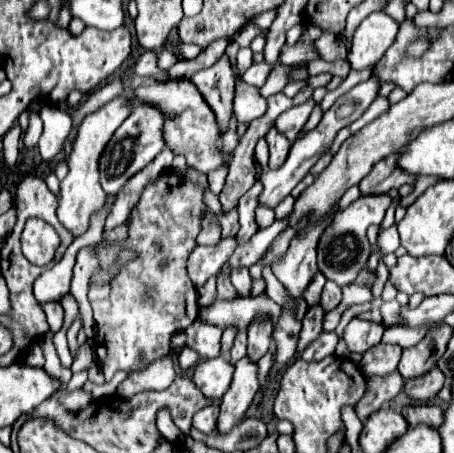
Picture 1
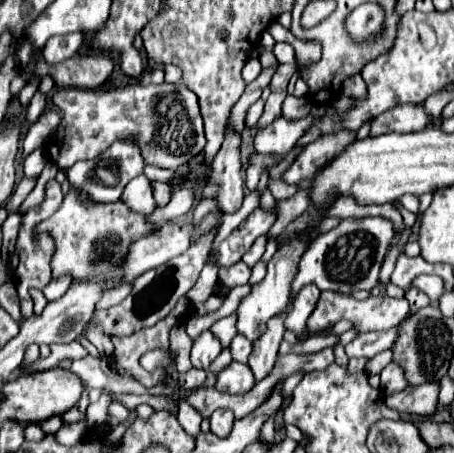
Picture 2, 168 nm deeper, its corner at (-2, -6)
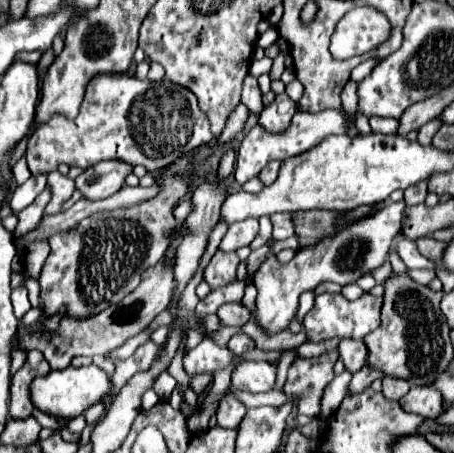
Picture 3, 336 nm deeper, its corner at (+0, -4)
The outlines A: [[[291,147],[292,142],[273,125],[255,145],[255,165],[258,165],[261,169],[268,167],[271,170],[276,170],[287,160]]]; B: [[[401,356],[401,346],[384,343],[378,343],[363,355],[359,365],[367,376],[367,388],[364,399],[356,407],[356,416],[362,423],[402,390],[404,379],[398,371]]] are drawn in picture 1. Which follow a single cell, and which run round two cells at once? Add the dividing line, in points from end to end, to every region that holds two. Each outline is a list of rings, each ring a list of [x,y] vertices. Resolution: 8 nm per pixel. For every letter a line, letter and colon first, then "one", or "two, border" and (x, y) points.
A: two, border (264, 137), (268, 149), (268, 166)
B: two, border (397, 371), (386, 375), (369, 375), (367, 377)

